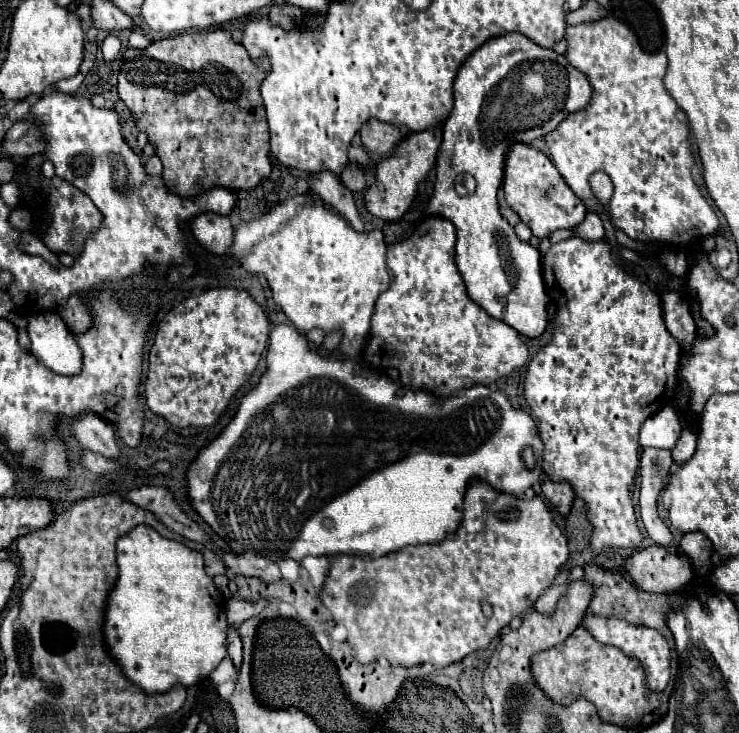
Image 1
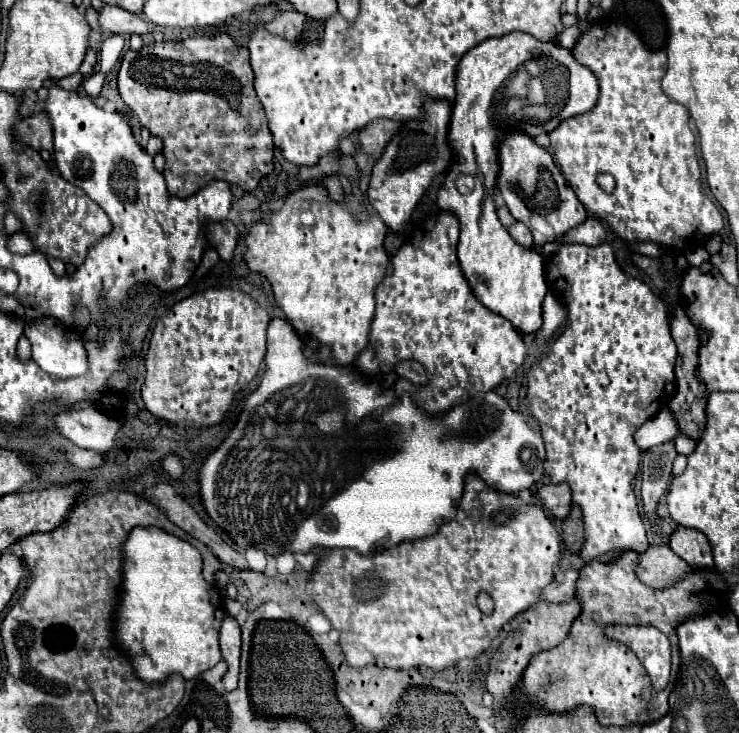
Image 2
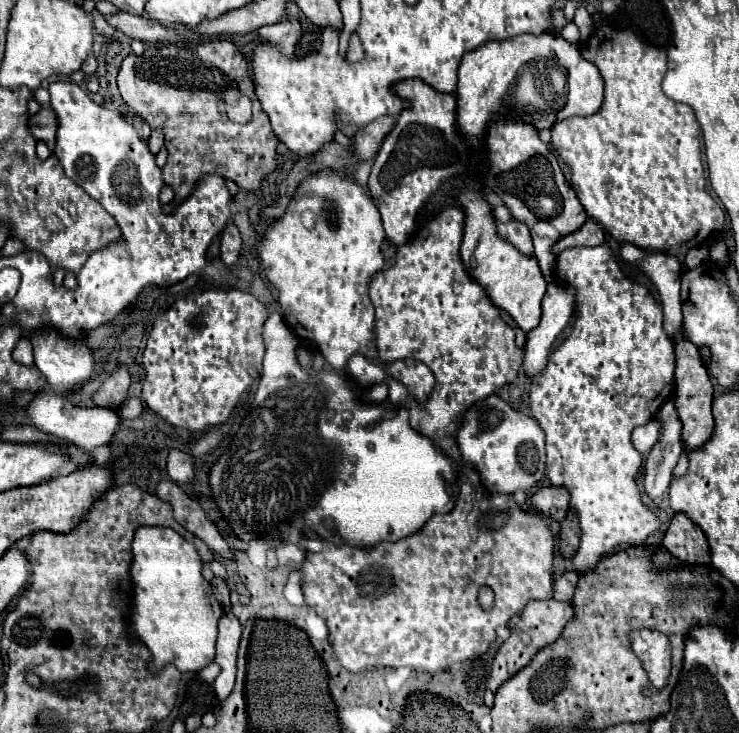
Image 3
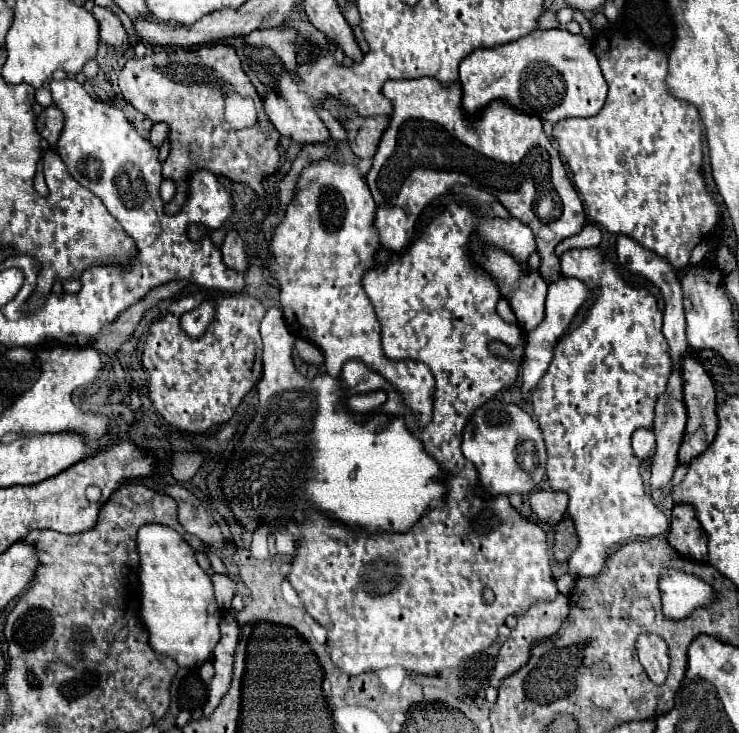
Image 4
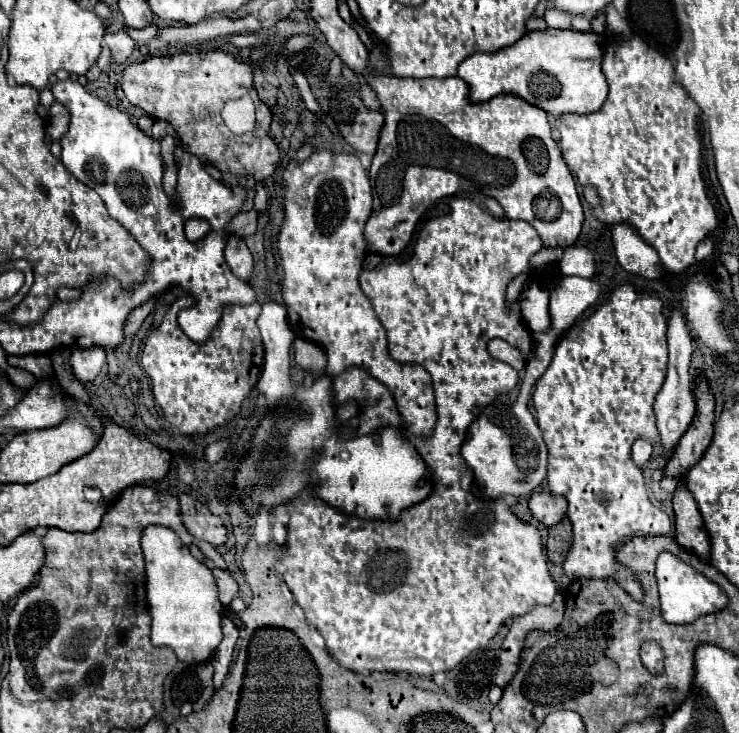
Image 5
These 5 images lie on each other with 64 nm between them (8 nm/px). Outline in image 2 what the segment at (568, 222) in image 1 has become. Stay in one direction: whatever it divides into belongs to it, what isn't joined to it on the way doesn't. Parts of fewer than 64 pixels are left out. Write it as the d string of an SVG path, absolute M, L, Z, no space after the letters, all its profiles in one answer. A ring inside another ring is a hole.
M510 134L502 140L500 148L500 172L498 172L498 184L508 210L518 222L524 222L530 228L530 218L540 216L544 222L548 222L556 236L566 234L570 228L582 224L586 220L586 210L568 188L568 182L564 180L560 168L556 168L552 156L540 148L530 136L524 134Z

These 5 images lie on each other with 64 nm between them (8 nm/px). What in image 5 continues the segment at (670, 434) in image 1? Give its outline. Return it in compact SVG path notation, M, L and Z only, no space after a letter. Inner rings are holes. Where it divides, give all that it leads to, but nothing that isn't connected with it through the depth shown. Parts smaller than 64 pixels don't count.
M638 438L634 444L632 444L632 460L638 464L638 466L642 466L642 464L646 464L648 460L650 460L650 456L652 456L652 442L650 440L644 440L644 438Z

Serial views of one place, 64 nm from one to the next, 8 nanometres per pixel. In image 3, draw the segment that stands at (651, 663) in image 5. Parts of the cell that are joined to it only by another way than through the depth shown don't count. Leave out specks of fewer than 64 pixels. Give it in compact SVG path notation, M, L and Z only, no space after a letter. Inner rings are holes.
M642 628L628 634L634 654L640 658L650 682L656 688L664 688L670 676L670 642L658 630Z

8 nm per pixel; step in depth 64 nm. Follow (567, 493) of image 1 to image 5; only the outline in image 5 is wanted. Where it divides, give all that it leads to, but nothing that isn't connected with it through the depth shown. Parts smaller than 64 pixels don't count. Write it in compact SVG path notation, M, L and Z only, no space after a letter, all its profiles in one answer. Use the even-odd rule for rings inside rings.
M536 492L528 500L530 510L536 520L540 520L544 526L554 526L560 518L566 514L566 498L564 496L554 496L548 492Z

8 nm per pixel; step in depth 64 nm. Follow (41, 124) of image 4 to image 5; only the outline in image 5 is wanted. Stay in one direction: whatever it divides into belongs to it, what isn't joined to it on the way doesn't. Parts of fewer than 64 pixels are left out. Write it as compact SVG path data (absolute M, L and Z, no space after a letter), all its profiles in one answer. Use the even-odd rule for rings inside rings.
M52 104L48 110L48 126L46 126L46 134L58 142L60 136L64 136L64 132L68 130L68 110L62 104Z

